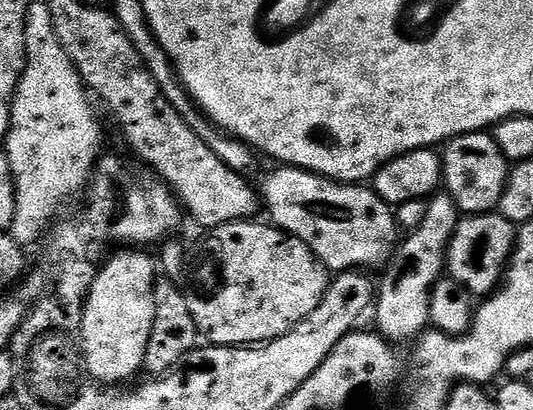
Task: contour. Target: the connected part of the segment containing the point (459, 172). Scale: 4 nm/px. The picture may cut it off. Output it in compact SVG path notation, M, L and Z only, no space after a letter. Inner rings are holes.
M475 131L449 139L442 147L443 186L465 216L495 212L508 184L510 164L488 131Z

